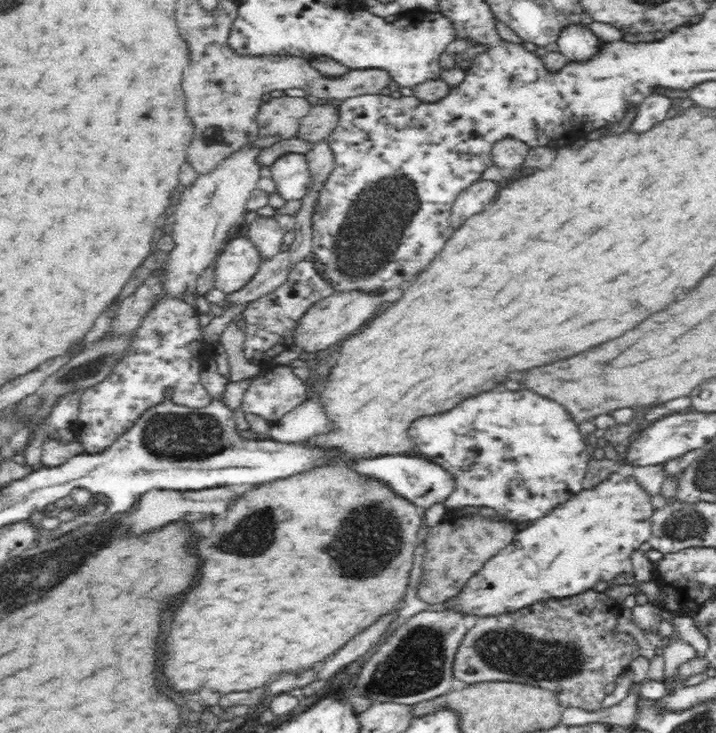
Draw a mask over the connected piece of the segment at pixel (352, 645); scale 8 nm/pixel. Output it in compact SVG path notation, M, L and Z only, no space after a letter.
M396 612L392 616L384 616L368 632L353 637L340 650L336 650L322 666L319 666L320 678L328 678L338 672L342 666L354 666L356 662L360 663L362 658L365 659L377 646L380 636L389 628L389 625L397 618L397 615Z

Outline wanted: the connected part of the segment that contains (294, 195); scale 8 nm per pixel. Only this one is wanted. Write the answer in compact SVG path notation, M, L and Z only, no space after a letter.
M283 154L268 166L267 173L275 182L275 192L286 201L297 200L300 203L312 191L312 176L304 154Z

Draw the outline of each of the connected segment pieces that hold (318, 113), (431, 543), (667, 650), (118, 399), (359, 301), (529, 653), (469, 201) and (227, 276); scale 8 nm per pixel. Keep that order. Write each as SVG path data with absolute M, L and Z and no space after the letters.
M328 103L313 106L308 116L304 116L299 124L300 138L312 143L326 141L332 131L340 126L339 108Z
M480 515L440 523L429 528L425 540L423 570L418 584L418 598L428 604L440 604L456 596L469 578L500 550L510 546L517 533L517 524L510 521L495 522Z
M674 630L669 636L670 644L661 649L661 655L664 658L664 686L667 689L667 695L676 692L682 686L684 680L679 676L679 667L686 661L696 657L696 651L682 636L680 632Z
M162 295L142 320L140 328L131 336L127 351L110 369L104 380L89 386L80 398L79 417L80 434L77 440L85 453L97 454L110 447L116 438L134 424L134 421L147 409L163 401L170 401L182 407L199 408L212 404L206 388L200 382L200 376L208 360L216 356L216 347L204 338L204 326L200 324L199 304L188 304L180 296Z
M350 289L349 291L332 290L330 295L320 302L316 302L302 318L298 328L298 336L286 346L299 350L315 351L328 348L331 344L340 343L348 336L358 333L366 323L370 323L378 316L389 302L386 300L386 289Z
M588 590L572 598L538 604L536 608L528 608L528 612L520 612L516 616L504 616L500 620L475 619L456 647L451 666L453 680L464 686L494 680L531 684L554 692L564 709L598 711L600 703L608 696L608 687L616 684L624 672L628 673L631 664L644 656L640 640L624 632L624 628L616 628L621 613L620 600L605 592Z
M480 179L461 192L453 204L450 219L452 230L456 232L468 218L480 214L492 202L500 189L498 182Z
M246 237L230 240L212 264L213 288L227 295L242 290L252 280L260 263L258 253Z

